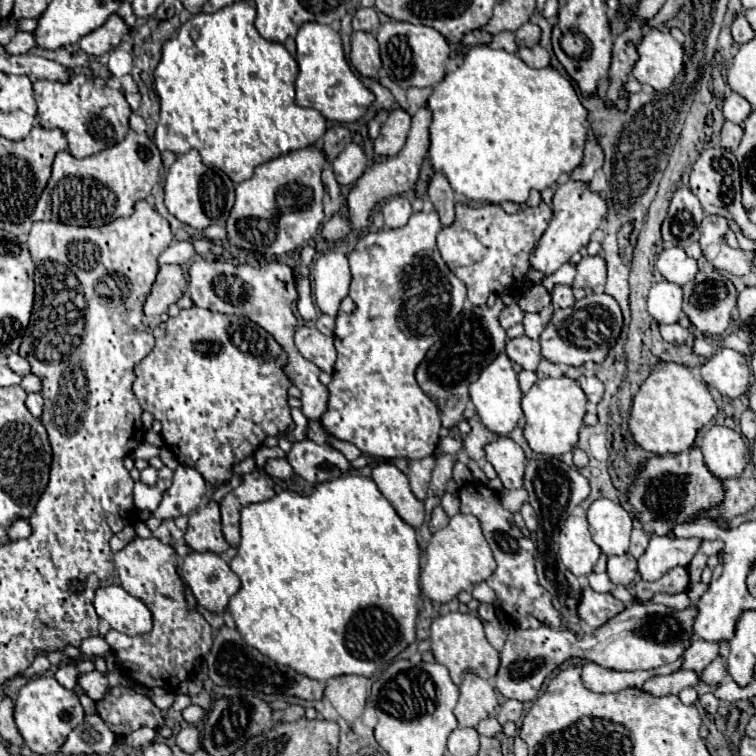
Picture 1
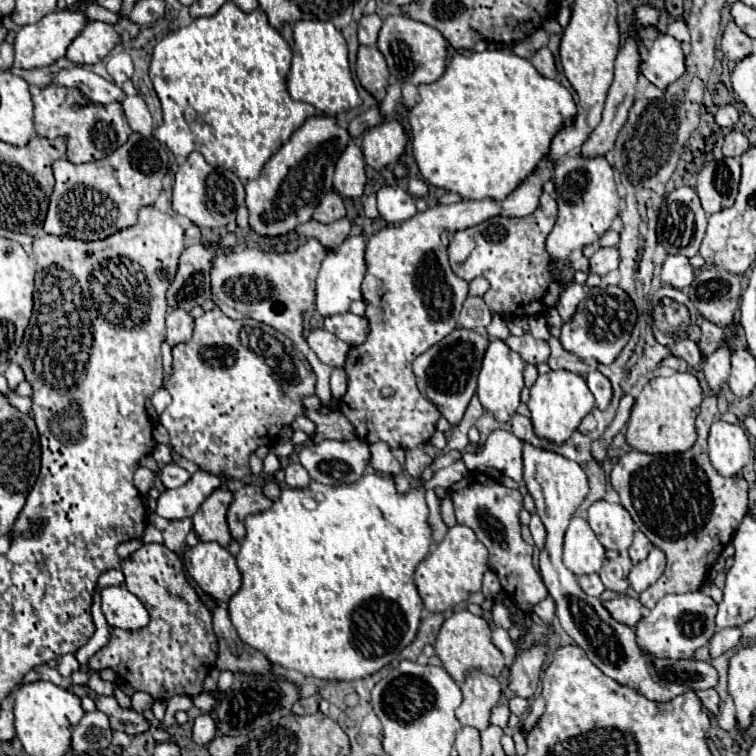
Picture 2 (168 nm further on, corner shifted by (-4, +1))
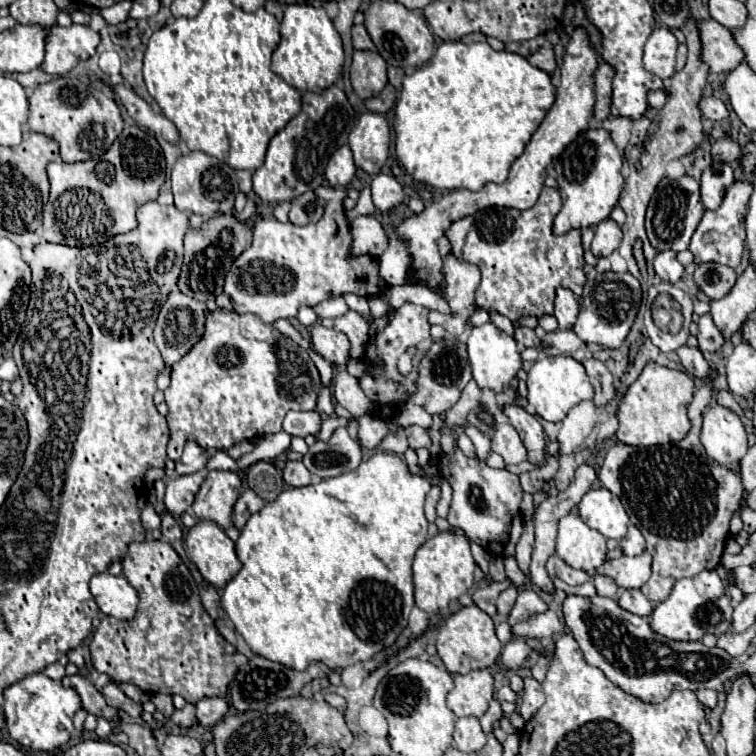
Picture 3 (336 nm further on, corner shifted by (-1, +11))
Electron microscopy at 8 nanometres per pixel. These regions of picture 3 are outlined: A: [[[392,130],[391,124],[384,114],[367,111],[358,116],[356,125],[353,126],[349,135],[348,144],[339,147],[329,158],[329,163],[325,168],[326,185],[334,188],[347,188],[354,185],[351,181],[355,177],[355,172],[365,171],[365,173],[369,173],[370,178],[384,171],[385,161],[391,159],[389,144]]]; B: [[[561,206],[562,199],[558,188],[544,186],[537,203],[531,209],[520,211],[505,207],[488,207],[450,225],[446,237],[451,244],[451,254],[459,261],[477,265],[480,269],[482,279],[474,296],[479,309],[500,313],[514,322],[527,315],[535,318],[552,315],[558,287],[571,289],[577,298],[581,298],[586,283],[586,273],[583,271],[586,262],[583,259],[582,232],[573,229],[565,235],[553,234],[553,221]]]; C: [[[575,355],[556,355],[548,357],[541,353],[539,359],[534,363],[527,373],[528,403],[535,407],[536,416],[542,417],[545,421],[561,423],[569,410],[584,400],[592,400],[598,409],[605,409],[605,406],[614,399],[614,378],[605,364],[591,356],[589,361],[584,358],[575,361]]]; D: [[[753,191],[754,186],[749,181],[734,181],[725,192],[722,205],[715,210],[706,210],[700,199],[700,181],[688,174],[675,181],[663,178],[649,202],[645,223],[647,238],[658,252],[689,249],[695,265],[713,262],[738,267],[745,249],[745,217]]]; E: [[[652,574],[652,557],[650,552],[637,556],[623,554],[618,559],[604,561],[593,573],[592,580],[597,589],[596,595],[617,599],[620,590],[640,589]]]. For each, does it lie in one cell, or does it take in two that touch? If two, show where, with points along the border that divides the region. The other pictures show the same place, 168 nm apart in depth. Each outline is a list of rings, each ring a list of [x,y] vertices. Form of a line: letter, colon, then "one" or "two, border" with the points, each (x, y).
A: two, border (348, 143), (353, 163), (359, 170)
B: one
C: two, border (581, 359), (580, 361), (593, 390), (592, 399)
D: two, border (705, 209), (696, 229), (690, 237), (688, 248)
E: two, border (597, 571), (607, 575), (621, 588)

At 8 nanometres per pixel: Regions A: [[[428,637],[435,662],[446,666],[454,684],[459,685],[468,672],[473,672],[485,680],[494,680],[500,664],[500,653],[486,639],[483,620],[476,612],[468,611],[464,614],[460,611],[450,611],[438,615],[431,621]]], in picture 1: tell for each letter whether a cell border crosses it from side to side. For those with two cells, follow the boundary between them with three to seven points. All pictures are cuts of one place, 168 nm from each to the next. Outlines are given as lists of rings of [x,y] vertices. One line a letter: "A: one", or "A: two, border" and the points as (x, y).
A: one

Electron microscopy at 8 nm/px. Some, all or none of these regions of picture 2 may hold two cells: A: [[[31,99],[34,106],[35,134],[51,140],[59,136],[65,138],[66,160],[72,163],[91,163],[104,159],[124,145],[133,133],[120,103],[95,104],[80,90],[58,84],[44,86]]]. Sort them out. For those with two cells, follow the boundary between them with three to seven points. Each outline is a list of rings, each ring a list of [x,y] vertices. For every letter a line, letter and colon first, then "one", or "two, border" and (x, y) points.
A: one

